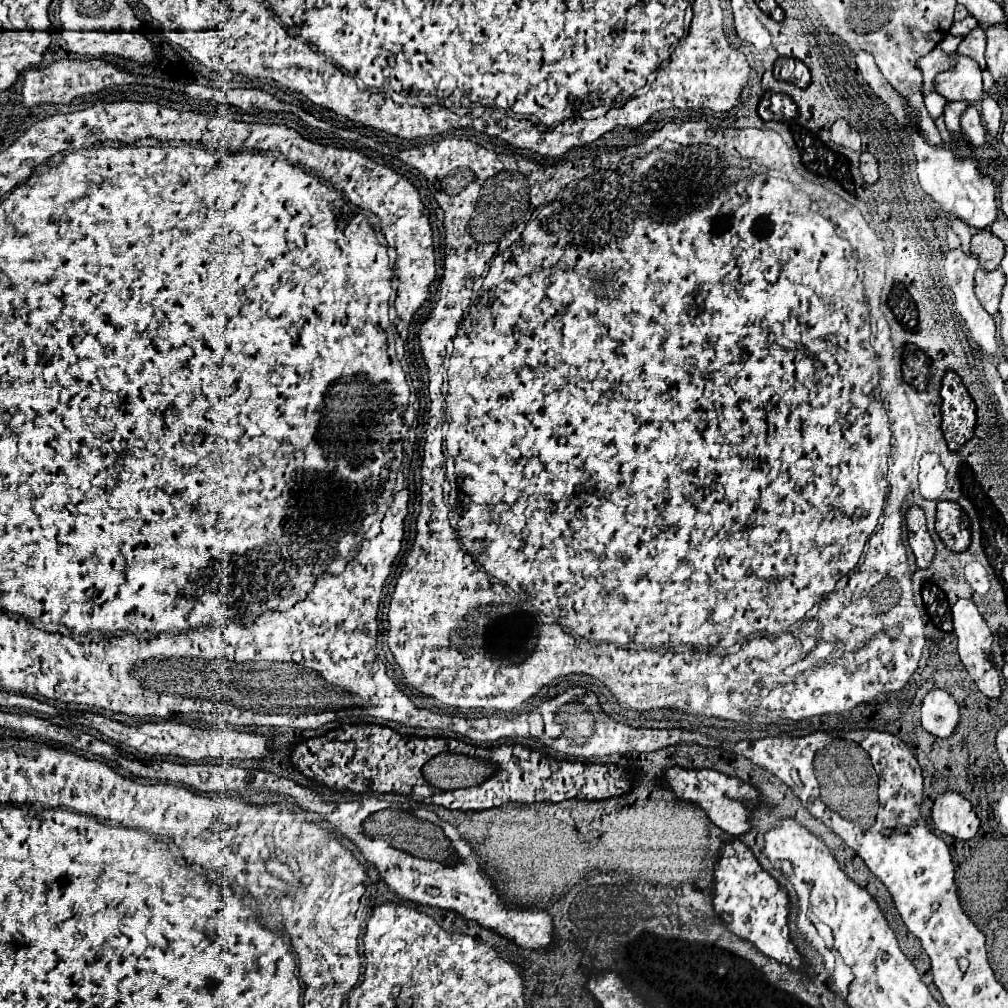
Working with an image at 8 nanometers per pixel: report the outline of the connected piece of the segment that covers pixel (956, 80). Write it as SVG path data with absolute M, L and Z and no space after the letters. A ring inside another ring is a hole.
M956 54L956 64L948 72L952 72L952 76L936 76L936 92L940 96L968 104L982 98L982 72L978 62Z

